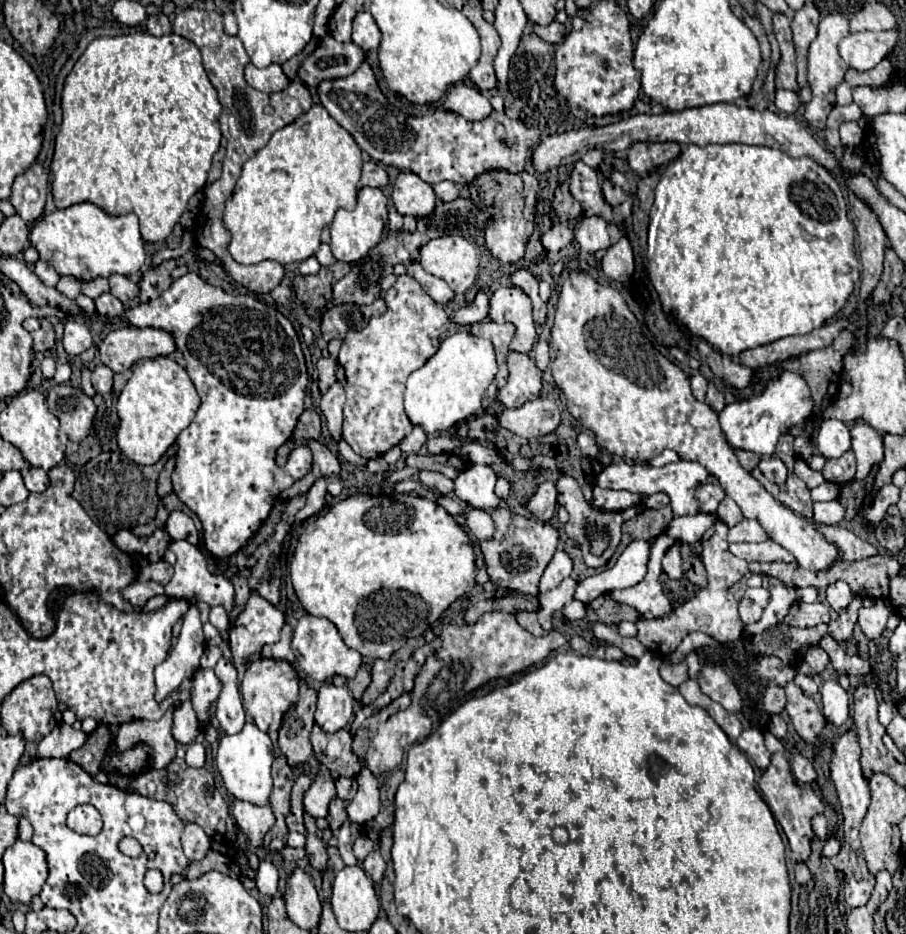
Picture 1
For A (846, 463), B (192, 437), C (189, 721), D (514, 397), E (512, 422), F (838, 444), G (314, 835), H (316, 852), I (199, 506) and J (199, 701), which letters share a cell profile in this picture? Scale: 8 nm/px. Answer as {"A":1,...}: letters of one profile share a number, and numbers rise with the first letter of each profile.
{"A":1,"B":2,"C":3,"D":4,"E":5,"F":6,"G":7,"H":7,"I":2,"J":8}

